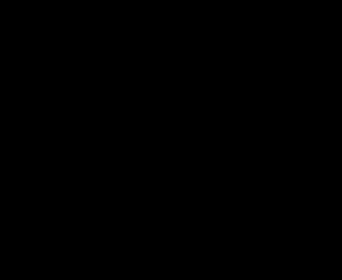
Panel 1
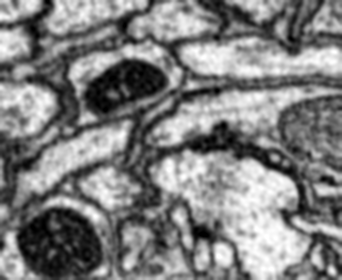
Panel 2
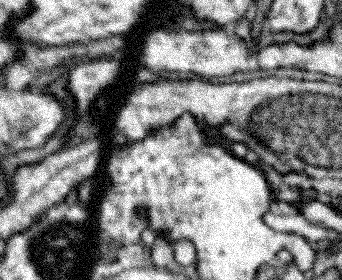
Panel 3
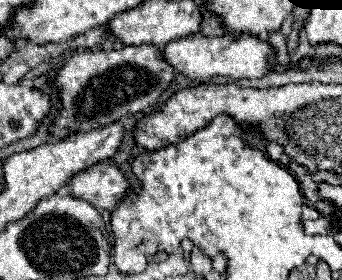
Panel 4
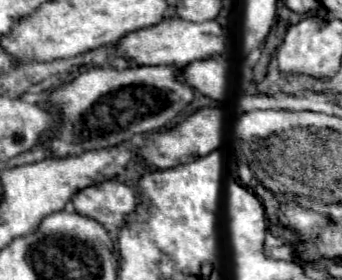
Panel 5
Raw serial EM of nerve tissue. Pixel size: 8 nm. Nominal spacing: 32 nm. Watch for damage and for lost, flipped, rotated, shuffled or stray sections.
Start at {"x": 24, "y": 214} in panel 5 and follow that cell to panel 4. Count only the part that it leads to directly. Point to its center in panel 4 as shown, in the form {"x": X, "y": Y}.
{"x": 29, "y": 177}

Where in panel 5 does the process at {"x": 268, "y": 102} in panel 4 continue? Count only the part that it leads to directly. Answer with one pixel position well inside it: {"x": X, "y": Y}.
{"x": 314, "y": 155}

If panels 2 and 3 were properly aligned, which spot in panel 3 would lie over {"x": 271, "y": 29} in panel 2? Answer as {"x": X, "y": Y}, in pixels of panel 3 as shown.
{"x": 236, "y": 24}

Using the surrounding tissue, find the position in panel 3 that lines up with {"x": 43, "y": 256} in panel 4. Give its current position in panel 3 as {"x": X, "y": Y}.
{"x": 55, "y": 267}

